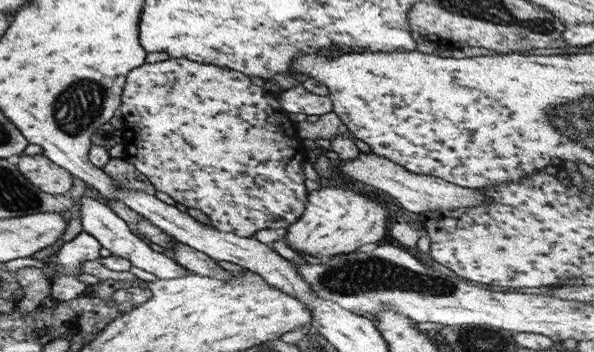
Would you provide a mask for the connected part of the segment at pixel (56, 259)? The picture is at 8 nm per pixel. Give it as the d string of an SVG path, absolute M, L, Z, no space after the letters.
M81 231L70 241L62 242L57 252L49 256L51 262L47 262L47 258L44 258L42 262L53 273L76 278L80 274L79 265L96 259L99 247L94 237Z

